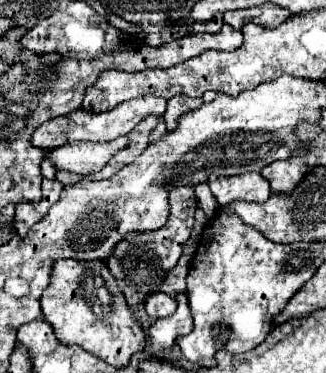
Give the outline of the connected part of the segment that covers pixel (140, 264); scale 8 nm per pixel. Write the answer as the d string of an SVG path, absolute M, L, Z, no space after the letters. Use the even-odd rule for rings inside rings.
M173 187L173 191L169 191L169 203L171 203L171 215L161 231L153 231L153 235L129 235L129 239L123 239L115 247L113 255L107 261L107 267L117 279L121 291L125 293L129 307L143 303L149 295L159 291L167 271L177 265L183 245L191 235L193 213L197 209L195 191L191 187Z

